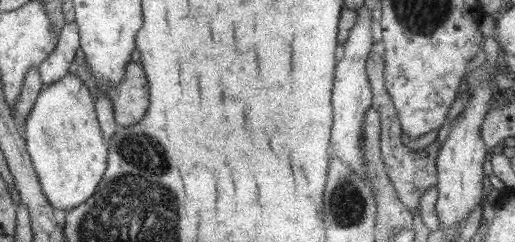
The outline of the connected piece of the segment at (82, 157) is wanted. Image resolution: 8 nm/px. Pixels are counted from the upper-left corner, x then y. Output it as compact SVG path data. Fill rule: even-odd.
M67 73L51 85L44 86L34 101L30 114L24 119L26 152L40 183L43 195L53 209L64 211L73 209L87 201L95 193L97 184L106 170L108 144L102 136L96 118L93 99L83 81L72 73Z

